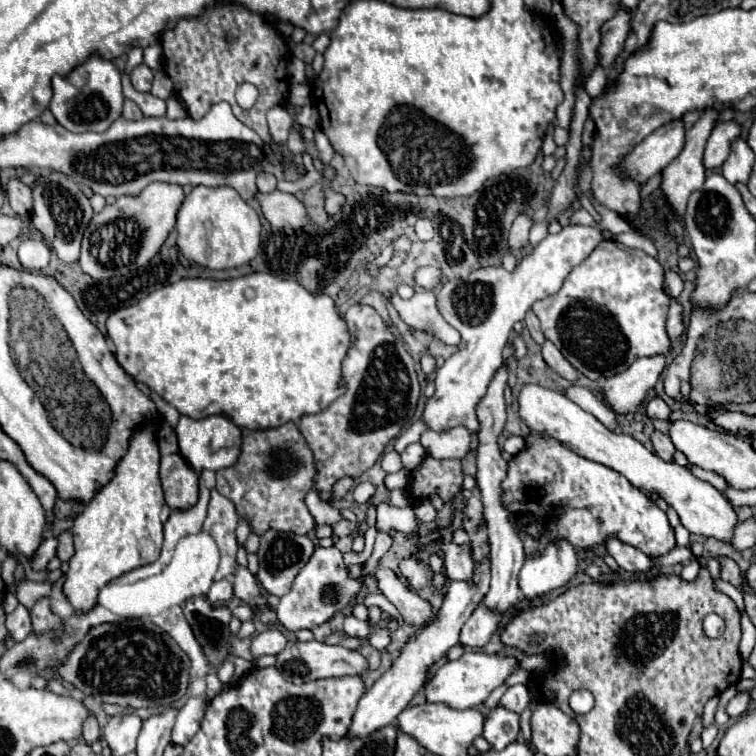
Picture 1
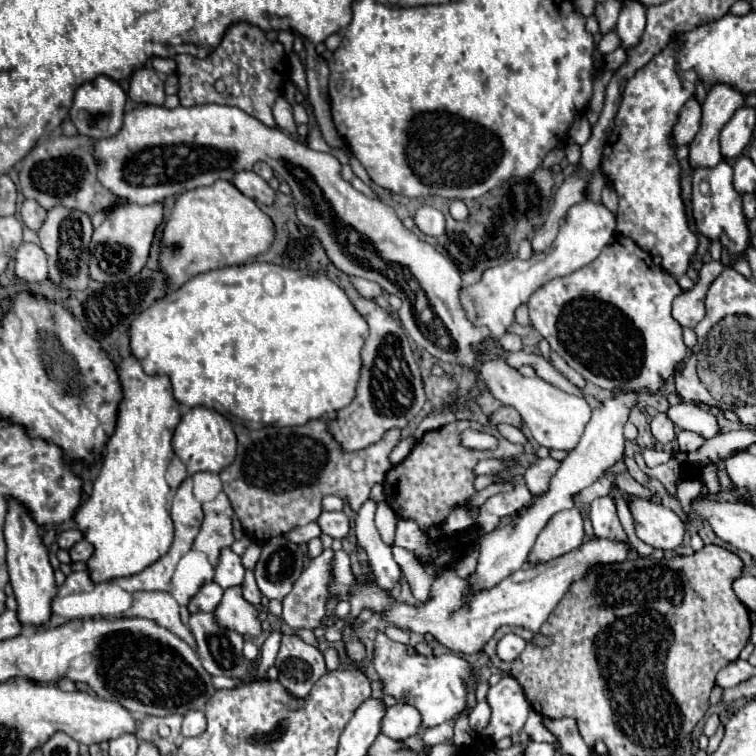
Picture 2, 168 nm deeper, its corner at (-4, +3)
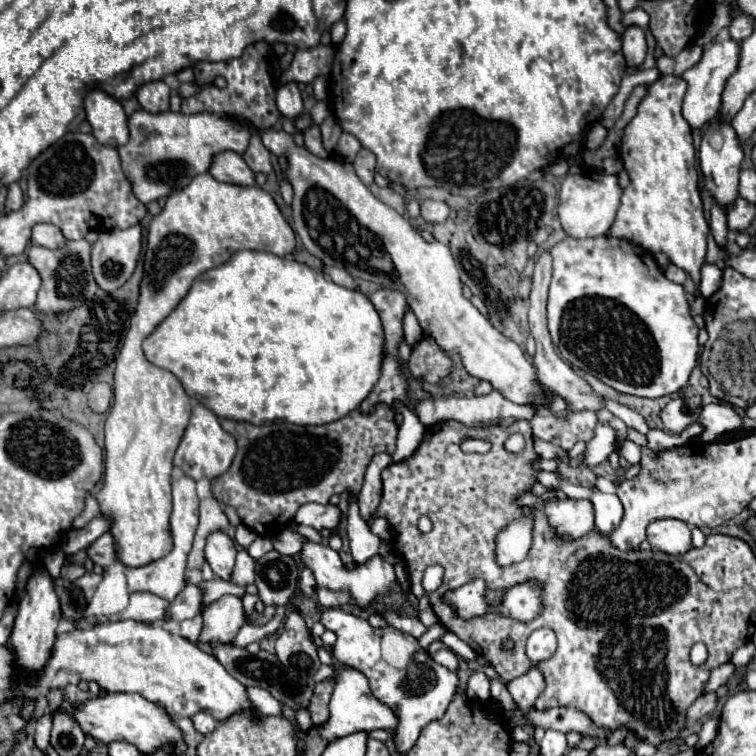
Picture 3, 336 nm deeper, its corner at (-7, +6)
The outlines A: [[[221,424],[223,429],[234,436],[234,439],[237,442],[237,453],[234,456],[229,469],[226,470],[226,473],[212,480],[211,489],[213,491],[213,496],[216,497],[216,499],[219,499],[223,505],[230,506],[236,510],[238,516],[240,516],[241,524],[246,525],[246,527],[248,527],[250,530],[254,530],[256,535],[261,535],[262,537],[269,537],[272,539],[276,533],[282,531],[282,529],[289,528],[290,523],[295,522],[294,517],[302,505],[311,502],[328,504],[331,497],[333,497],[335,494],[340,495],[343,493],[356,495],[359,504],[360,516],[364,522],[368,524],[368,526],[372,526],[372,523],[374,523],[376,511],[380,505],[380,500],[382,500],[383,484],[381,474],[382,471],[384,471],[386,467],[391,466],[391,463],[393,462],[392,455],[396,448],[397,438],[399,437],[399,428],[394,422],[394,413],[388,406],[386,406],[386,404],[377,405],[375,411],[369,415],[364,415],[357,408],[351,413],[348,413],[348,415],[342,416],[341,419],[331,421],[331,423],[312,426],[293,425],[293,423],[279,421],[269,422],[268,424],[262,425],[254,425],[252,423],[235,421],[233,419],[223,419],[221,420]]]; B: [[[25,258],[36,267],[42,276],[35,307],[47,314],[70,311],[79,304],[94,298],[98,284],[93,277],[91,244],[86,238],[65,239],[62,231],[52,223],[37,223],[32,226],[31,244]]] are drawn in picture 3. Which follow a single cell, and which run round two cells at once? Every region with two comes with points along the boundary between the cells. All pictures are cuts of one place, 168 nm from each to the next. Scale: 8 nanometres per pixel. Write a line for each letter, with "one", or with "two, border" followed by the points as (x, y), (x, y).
A: two, border (391, 456), (387, 452), (381, 452), (371, 459), (365, 468), (363, 483), (357, 498)
B: two, border (66, 239), (59, 246), (55, 247), (31, 244)

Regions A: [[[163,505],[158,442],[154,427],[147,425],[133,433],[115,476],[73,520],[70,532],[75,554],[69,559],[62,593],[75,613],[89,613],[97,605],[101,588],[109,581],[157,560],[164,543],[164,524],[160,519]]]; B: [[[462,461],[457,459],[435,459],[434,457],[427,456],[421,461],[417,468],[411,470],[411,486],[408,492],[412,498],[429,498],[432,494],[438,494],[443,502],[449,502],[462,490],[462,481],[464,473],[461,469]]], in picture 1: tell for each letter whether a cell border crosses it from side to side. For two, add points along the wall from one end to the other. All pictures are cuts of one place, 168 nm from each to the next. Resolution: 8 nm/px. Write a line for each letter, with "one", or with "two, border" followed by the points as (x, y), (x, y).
A: one
B: one

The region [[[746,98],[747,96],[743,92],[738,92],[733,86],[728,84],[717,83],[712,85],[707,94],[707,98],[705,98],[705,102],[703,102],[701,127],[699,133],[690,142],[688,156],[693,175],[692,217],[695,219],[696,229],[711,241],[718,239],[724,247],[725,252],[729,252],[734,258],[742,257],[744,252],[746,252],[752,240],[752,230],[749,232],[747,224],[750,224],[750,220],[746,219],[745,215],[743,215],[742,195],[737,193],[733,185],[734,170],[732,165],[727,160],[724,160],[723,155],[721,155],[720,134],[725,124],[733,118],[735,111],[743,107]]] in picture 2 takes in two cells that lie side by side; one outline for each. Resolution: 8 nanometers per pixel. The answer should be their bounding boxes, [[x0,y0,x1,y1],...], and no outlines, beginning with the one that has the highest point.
[[690,84,747,168],[692,159,752,258]]

